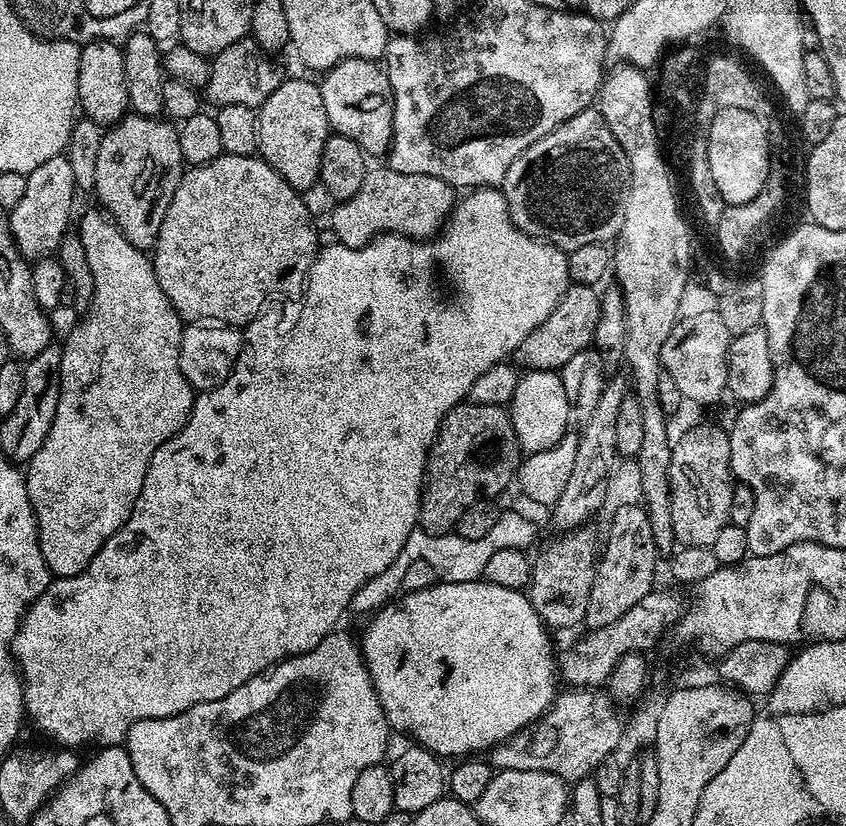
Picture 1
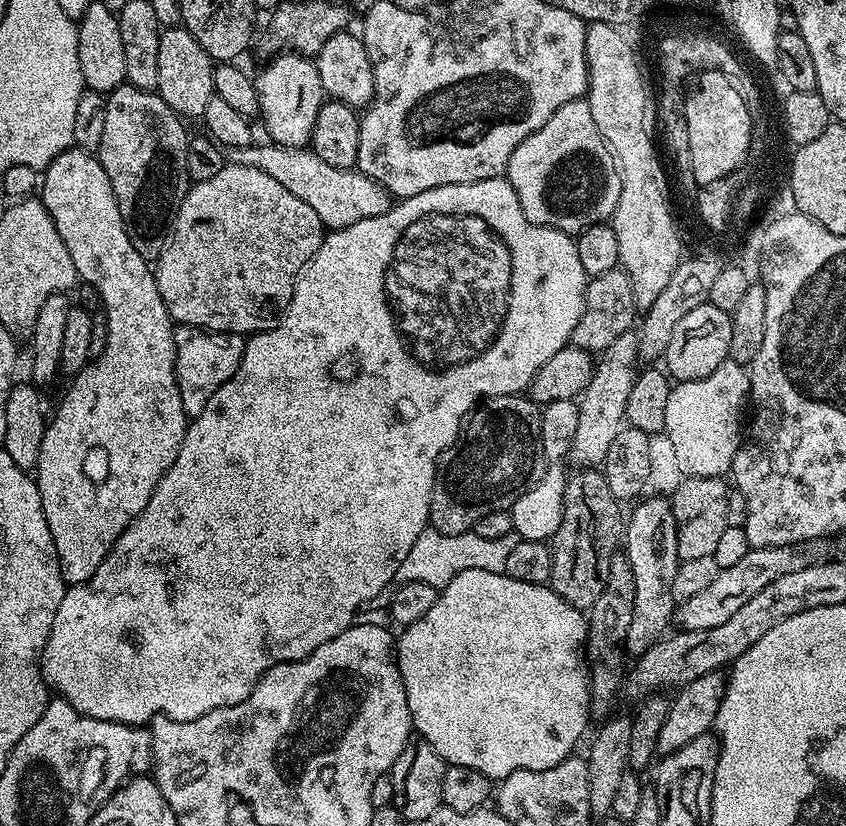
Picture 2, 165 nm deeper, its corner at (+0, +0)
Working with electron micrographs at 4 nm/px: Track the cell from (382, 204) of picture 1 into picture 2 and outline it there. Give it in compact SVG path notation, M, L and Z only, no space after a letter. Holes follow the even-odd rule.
M254 142L245 148L230 148L226 152L227 163L254 166L277 182L282 182L290 194L302 198L314 214L323 222L325 229L335 230L354 226L354 222L362 222L364 218L374 218L386 212L390 207L390 197L387 190L368 176L362 175L359 170L349 170L330 166L322 162L318 154L312 152L311 147L287 148L281 144L271 142Z

